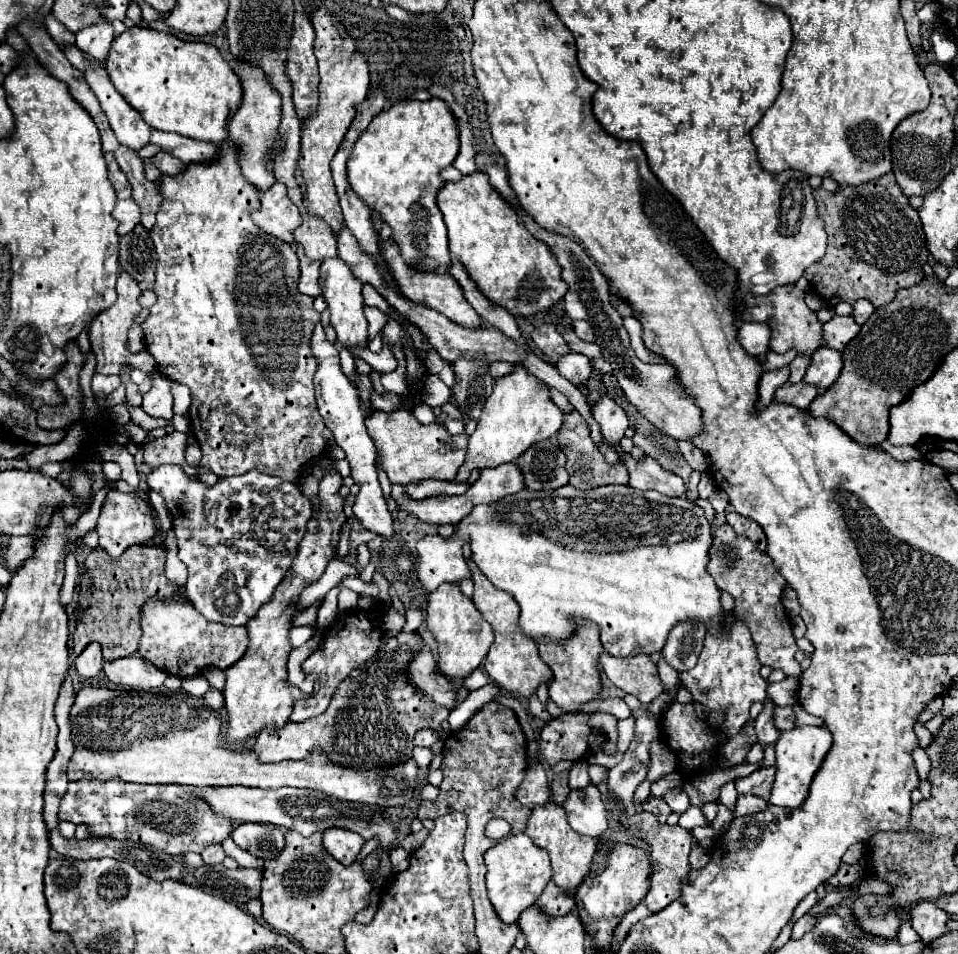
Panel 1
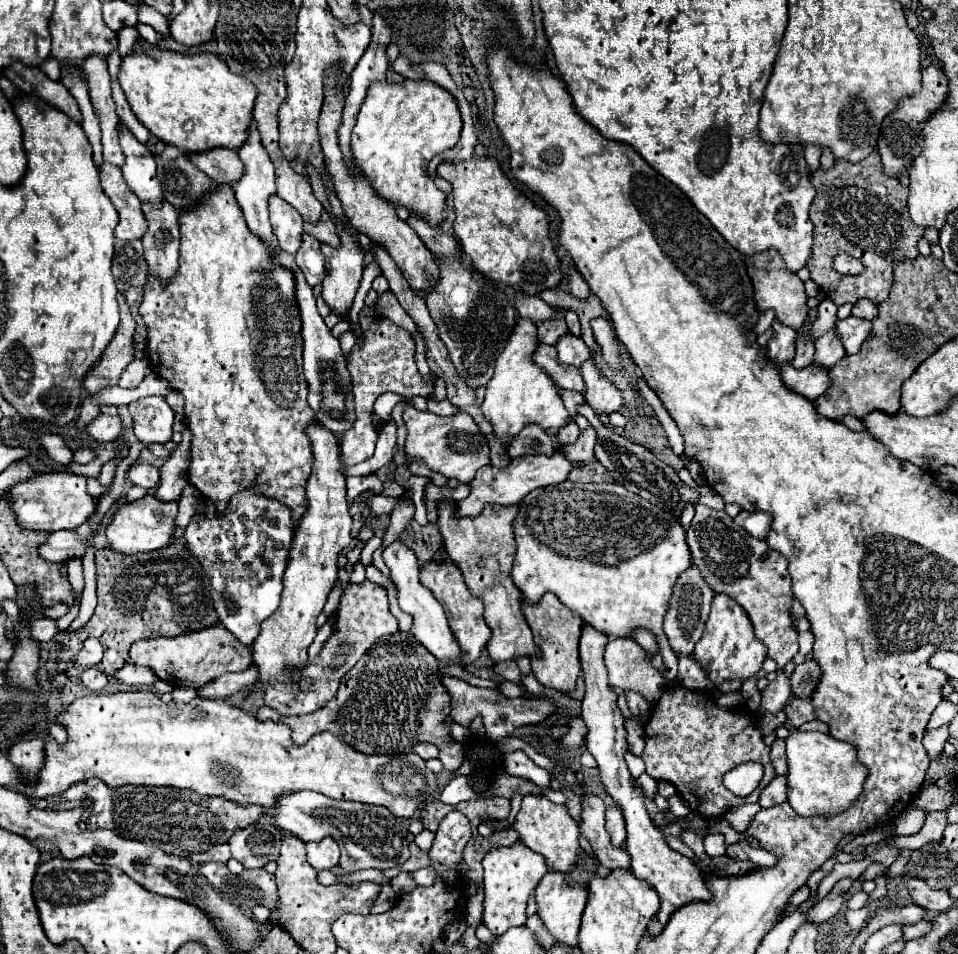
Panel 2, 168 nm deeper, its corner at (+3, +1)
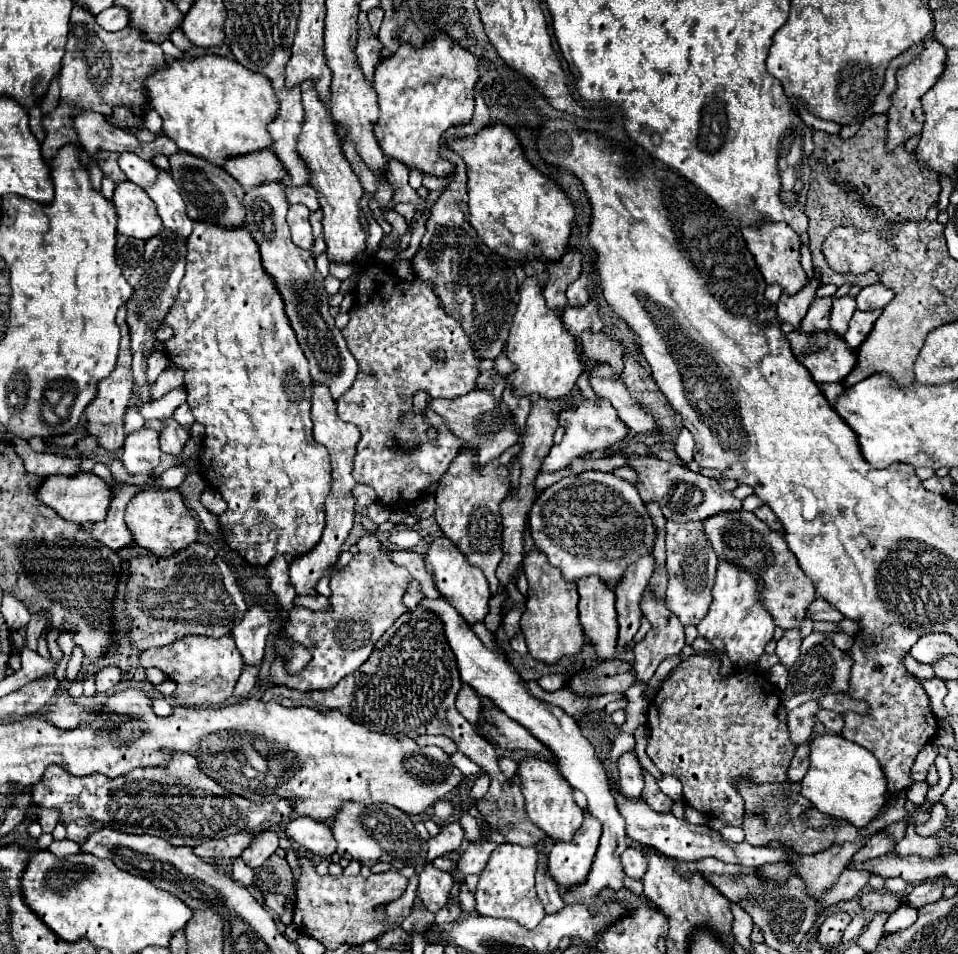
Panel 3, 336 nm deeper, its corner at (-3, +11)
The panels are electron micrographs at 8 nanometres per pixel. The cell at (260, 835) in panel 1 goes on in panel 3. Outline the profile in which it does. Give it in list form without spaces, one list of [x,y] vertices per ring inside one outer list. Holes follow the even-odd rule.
[[[262,830],[252,834],[252,844],[242,852],[242,860],[250,868],[260,868],[278,848],[278,834],[274,830]]]

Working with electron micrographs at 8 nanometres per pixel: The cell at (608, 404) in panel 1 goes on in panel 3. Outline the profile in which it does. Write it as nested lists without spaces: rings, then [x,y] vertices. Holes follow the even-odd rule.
[[[584,332],[580,336],[582,340],[582,352],[586,358],[590,360],[596,360],[600,364],[610,364],[614,372],[622,372],[624,370],[624,362],[622,362],[622,346],[620,342],[608,338],[606,334],[598,332],[598,334],[592,334],[592,332]]]

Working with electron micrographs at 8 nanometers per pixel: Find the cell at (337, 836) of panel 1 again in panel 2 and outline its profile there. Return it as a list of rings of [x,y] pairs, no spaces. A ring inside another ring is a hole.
[[[332,838],[322,842],[306,842],[306,856],[312,868],[330,870],[338,864],[338,844]]]

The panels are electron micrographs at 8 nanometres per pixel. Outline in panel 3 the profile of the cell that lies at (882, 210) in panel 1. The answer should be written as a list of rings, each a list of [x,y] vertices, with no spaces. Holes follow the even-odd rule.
[[[874,114],[868,122],[860,126],[860,130],[848,138],[842,140],[840,136],[832,136],[826,132],[814,132],[814,152],[810,156],[810,168],[812,168],[812,178],[810,178],[810,190],[808,190],[808,200],[806,200],[806,216],[810,218],[810,252],[812,252],[812,264],[814,270],[818,272],[822,282],[830,282],[836,286],[850,284],[850,286],[872,286],[878,282],[878,274],[871,270],[866,274],[841,274],[834,272],[826,256],[822,254],[822,244],[828,238],[830,230],[838,226],[854,226],[858,230],[878,230],[882,232],[888,226],[902,226],[906,222],[920,222],[926,218],[926,212],[930,210],[932,204],[936,204],[938,194],[940,194],[940,184],[934,174],[924,172],[918,162],[914,152],[906,152],[904,146],[894,148],[892,152],[886,152],[884,140],[886,140],[886,114]],[[832,142],[842,142],[838,148],[832,146]],[[854,144],[854,146],[852,146]]]

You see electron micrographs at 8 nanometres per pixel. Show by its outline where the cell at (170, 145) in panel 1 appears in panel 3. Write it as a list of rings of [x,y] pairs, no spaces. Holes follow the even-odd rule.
[[[270,148],[252,152],[248,156],[232,156],[224,162],[224,170],[228,170],[228,174],[244,188],[270,180],[284,180],[286,176],[282,164]]]

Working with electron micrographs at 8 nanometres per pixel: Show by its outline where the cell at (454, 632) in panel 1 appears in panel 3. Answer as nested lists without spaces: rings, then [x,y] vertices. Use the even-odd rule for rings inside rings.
[[[438,536],[428,552],[426,552],[426,570],[434,576],[434,584],[438,588],[438,592],[460,612],[460,616],[474,626],[476,622],[484,620],[484,616],[488,614],[488,600],[490,600],[490,588],[488,588],[488,580],[486,576],[480,572],[480,568],[474,568],[466,562],[464,554],[446,538],[446,536]]]

